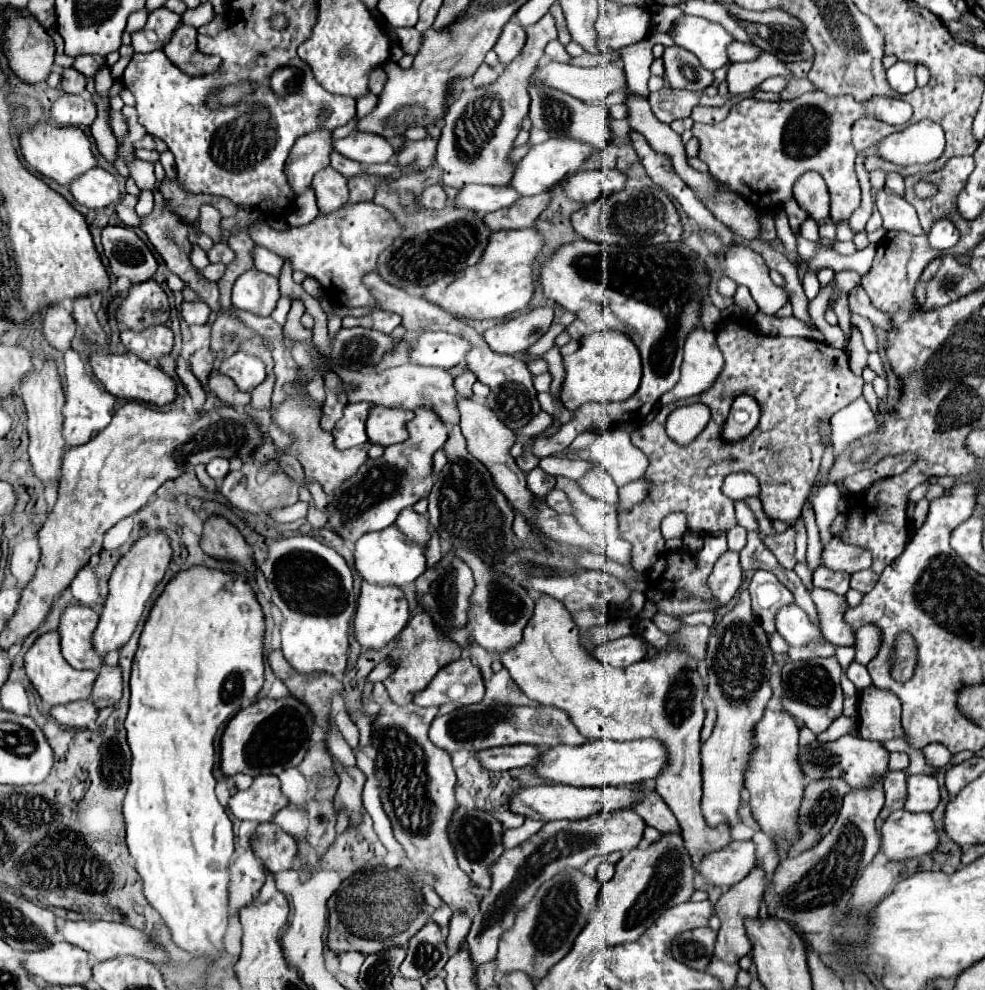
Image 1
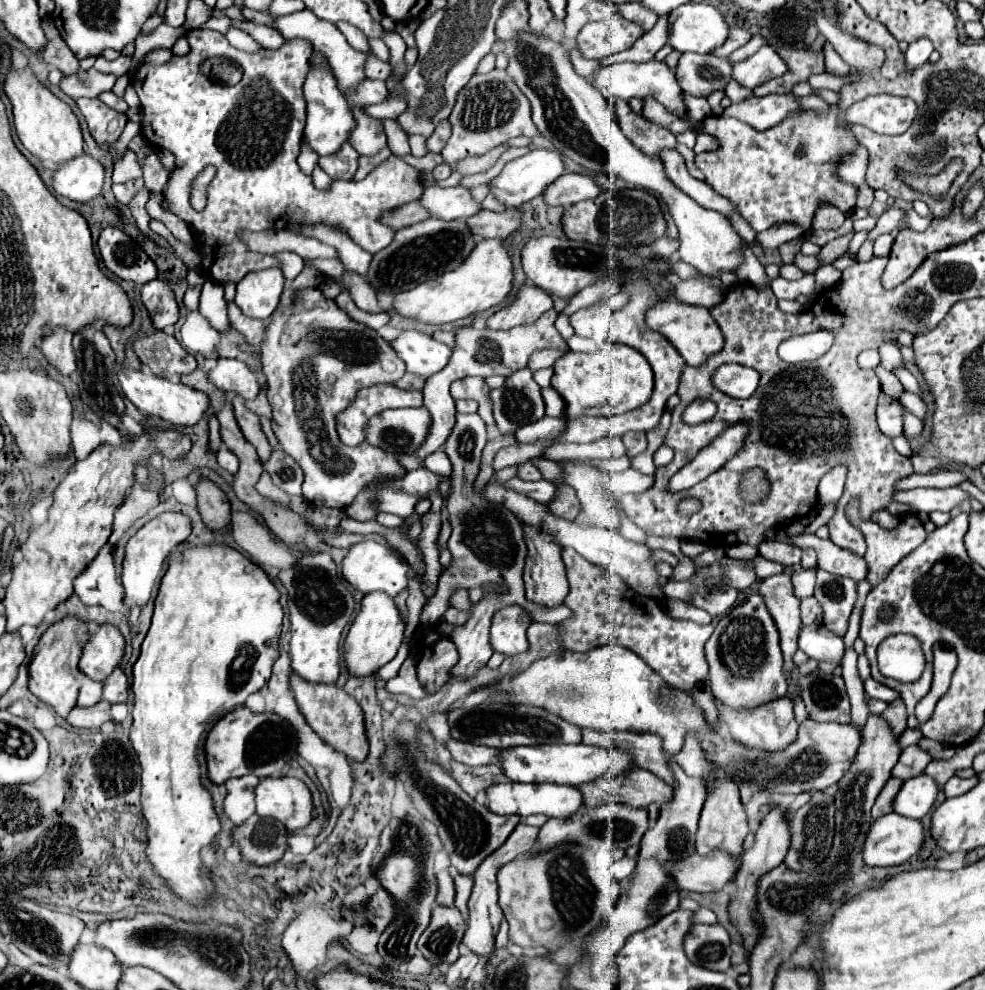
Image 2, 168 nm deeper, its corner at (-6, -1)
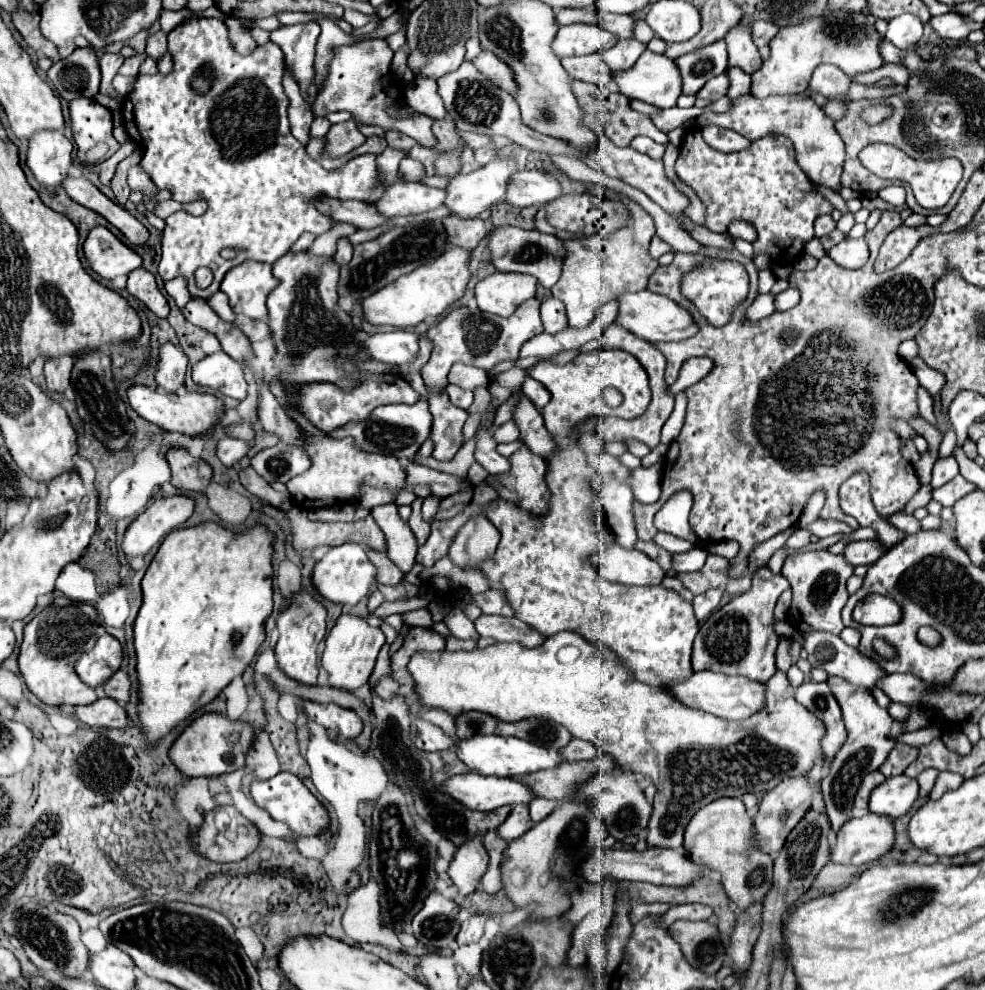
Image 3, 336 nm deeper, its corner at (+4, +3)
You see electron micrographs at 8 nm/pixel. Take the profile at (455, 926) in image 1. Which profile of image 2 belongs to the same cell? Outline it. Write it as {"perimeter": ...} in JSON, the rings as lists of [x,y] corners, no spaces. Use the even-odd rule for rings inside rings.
{"perimeter":[[[454,872],[454,882],[456,882],[456,900],[454,900],[454,906],[466,914],[468,912],[468,896],[472,892],[472,884],[474,884],[474,878],[472,876],[460,876],[458,872]]]}

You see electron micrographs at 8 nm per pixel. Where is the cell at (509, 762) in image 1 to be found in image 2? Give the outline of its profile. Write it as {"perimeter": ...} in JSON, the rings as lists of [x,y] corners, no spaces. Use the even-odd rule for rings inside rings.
{"perimeter":[[[450,742],[448,750],[452,756],[468,766],[484,766],[484,764],[498,764],[500,750],[488,748],[488,746],[476,746],[476,744],[464,744],[464,742]]]}

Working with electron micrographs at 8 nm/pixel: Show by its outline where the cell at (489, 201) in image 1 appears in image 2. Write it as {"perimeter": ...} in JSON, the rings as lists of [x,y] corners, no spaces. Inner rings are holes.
{"perimeter":[[[424,188],[420,202],[430,210],[434,218],[440,220],[456,220],[456,218],[470,218],[482,210],[482,204],[474,200],[468,188]]]}

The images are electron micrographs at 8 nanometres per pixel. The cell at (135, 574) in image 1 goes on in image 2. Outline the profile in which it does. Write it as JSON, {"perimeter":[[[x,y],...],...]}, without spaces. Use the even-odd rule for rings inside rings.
{"perimeter":[[[164,512],[150,522],[146,522],[126,544],[126,556],[122,562],[122,586],[126,590],[124,596],[124,610],[132,612],[134,608],[144,608],[150,600],[150,592],[158,576],[162,576],[162,568],[170,552],[180,546],[190,536],[190,520],[184,514],[176,512]]]}

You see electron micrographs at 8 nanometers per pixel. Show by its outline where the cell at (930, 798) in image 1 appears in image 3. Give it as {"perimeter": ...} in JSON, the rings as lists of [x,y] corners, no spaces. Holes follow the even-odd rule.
{"perimeter":[[[900,774],[894,778],[886,778],[880,786],[876,786],[870,794],[870,812],[898,818],[904,816],[912,802],[918,798],[918,782]]]}

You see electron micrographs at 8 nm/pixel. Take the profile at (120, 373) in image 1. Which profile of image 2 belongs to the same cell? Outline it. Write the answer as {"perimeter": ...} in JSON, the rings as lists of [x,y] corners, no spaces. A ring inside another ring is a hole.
{"perimeter":[[[124,368],[124,374],[118,374],[118,382],[122,386],[124,396],[140,412],[150,414],[150,416],[158,416],[172,426],[194,426],[208,408],[208,396],[204,392],[198,392],[198,390],[194,390],[182,382],[170,380],[170,378],[160,378],[160,376],[146,372],[146,370]]]}

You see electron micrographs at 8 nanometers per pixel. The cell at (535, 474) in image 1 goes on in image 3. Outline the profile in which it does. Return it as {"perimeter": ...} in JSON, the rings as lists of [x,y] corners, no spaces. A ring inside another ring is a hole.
{"perimeter":[[[490,428],[476,432],[474,458],[476,458],[476,462],[482,464],[490,474],[502,474],[502,472],[510,470],[508,458],[500,456],[500,454],[496,452],[496,440],[494,440]]]}

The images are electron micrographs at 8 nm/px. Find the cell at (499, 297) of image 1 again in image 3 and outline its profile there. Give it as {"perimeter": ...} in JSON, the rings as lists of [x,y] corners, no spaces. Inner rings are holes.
{"perimeter":[[[448,248],[434,262],[418,266],[414,272],[400,276],[386,288],[370,294],[362,300],[364,318],[374,326],[394,326],[394,328],[410,328],[420,322],[438,318],[444,314],[466,290],[470,270],[468,270],[470,252],[462,252],[462,248]]]}

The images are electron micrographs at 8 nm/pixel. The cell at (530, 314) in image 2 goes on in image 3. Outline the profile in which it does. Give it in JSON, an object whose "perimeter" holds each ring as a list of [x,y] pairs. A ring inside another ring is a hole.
{"perimeter":[[[494,272],[476,284],[476,300],[480,310],[510,316],[518,304],[536,296],[536,280],[530,274]]]}

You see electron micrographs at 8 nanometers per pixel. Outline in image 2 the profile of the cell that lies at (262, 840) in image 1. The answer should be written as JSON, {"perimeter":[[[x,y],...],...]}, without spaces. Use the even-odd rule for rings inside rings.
{"perimeter":[[[254,814],[242,826],[234,828],[234,840],[248,862],[270,866],[284,856],[288,848],[288,830],[278,820]]]}

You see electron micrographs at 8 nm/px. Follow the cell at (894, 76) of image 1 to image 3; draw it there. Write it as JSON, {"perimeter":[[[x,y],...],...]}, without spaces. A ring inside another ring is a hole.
{"perimeter":[[[902,14],[902,16],[896,16],[888,22],[886,40],[898,48],[908,48],[910,44],[920,42],[922,28],[924,28],[924,24],[920,22],[918,16]]]}

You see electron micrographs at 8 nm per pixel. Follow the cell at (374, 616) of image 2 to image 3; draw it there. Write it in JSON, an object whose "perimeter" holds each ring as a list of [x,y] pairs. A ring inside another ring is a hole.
{"perimeter":[[[344,612],[338,618],[336,626],[330,630],[326,638],[326,648],[322,652],[322,668],[328,672],[328,684],[334,688],[350,690],[350,692],[364,686],[374,670],[376,656],[384,642],[386,642],[386,636],[380,628],[368,626],[366,618],[358,618]]]}

